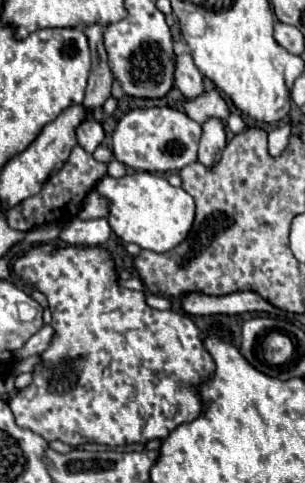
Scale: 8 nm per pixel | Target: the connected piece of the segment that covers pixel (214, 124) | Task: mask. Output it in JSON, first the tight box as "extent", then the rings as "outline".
{"extent":[197,118,227,168],"outline":[[[217,118],[207,120],[203,124],[203,136],[199,142],[199,158],[197,160],[205,168],[213,168],[219,162],[225,144],[227,144],[227,136],[225,136],[223,122],[219,122]]]}

